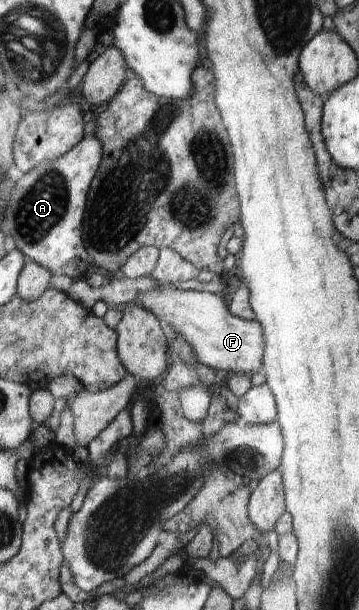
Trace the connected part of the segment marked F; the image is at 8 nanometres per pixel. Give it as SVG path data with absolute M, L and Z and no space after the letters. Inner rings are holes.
M115 276L111 282L105 282L99 288L91 286L86 280L73 279L65 294L87 308L103 301L108 307L123 308L138 304L145 310L151 310L151 314L163 321L170 333L177 332L185 342L191 342L192 350L199 356L199 363L212 369L250 376L262 368L266 344L258 321L241 319L229 312L219 294L173 289L169 285L150 276L133 279Z

